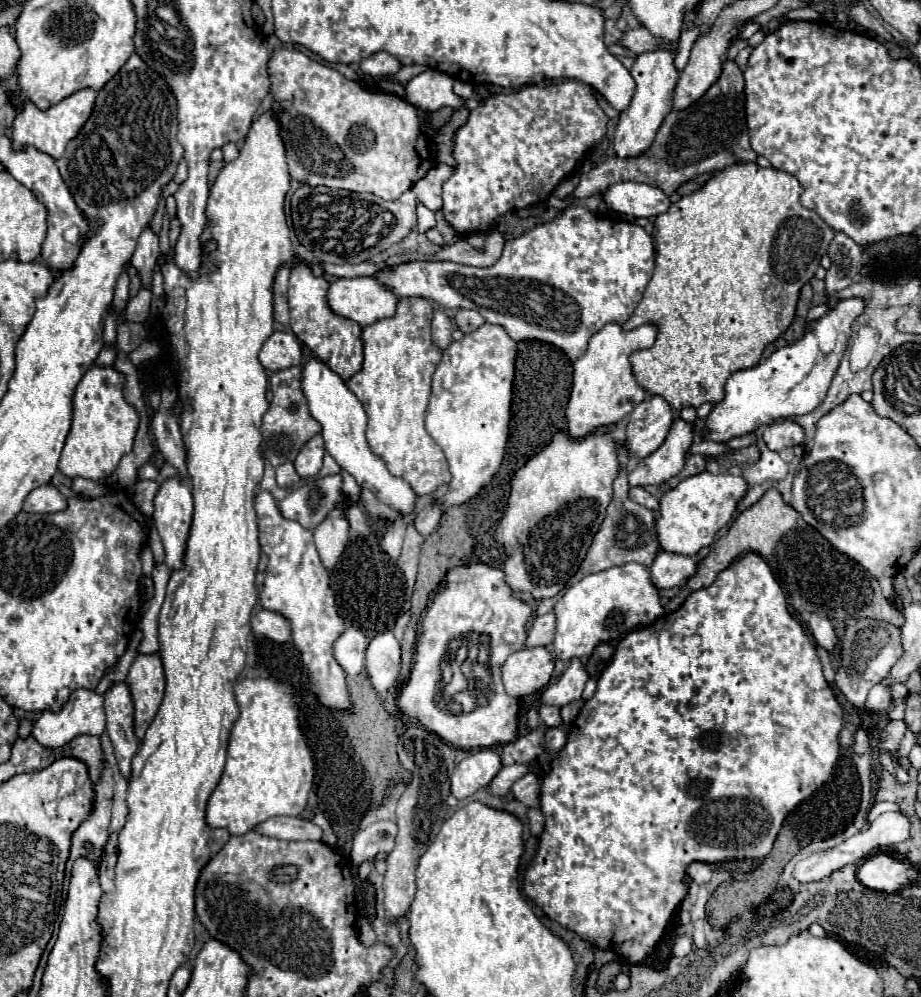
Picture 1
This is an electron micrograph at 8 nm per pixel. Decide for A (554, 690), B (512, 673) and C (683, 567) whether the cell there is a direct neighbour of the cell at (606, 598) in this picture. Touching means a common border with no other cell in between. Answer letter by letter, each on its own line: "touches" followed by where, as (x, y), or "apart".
A: touches (579, 658)
B: touches (553, 653)
C: touches (652, 579)

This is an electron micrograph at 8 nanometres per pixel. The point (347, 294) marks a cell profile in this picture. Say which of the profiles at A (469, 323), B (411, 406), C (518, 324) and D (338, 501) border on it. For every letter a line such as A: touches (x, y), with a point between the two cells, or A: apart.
A: apart
B: touches (383, 317)
C: touches (386, 287)
D: apart

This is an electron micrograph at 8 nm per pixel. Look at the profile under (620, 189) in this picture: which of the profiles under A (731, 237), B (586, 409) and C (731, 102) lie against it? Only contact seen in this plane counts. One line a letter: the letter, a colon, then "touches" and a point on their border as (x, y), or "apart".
A: touches (665, 211)
B: apart
C: touches (636, 181)

